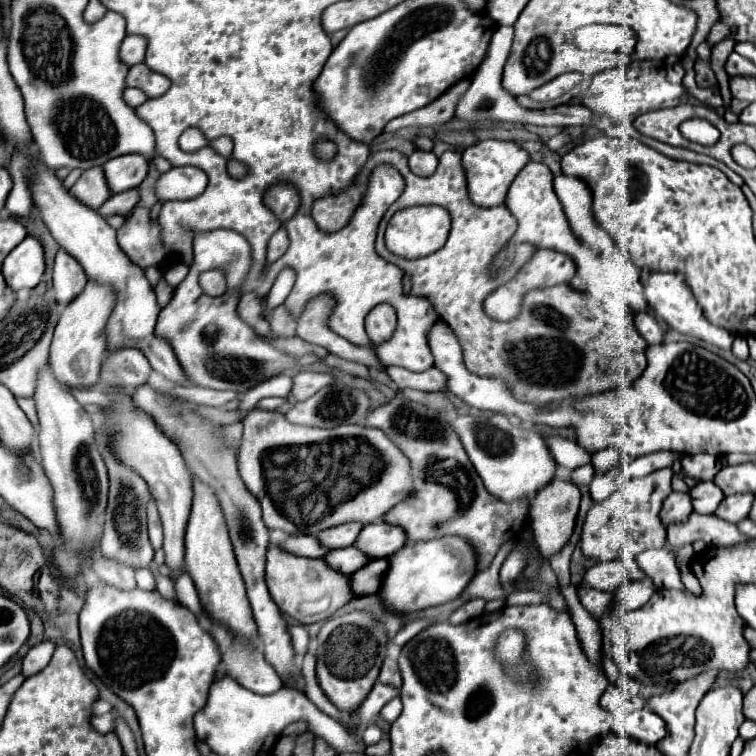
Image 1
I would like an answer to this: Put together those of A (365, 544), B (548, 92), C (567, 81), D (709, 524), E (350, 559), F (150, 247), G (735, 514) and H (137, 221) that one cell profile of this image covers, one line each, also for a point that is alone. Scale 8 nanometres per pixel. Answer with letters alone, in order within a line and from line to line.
A
B C
D
E
F H
G

